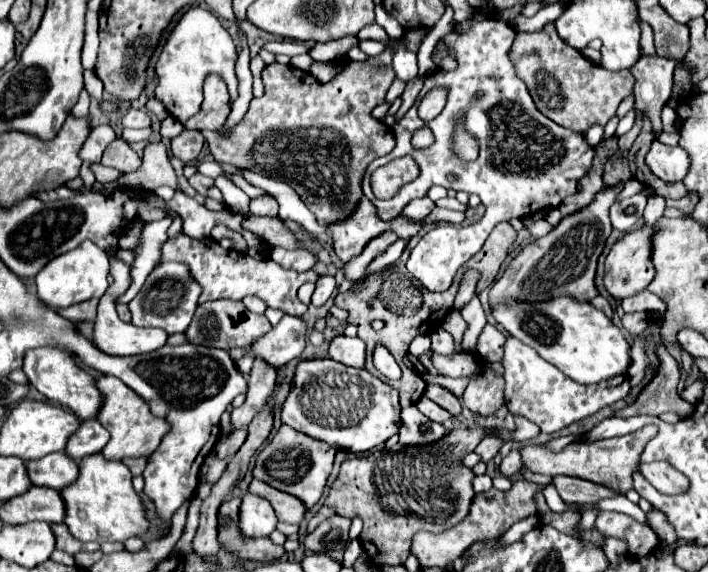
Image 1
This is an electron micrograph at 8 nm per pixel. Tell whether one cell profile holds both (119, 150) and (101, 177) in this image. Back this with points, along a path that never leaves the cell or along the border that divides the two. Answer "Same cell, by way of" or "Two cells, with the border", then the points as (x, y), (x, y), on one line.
Two cells, with the border (101, 162), (102, 165), (113, 167), (114, 169), (121, 171), (123, 174)

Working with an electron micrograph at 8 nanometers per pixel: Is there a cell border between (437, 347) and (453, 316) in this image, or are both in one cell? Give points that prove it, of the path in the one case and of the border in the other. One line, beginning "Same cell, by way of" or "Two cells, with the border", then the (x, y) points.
Two cells, with the border (442, 326), (443, 329), (445, 329), (445, 331), (448, 331), (452, 335), (455, 341), (456, 352)

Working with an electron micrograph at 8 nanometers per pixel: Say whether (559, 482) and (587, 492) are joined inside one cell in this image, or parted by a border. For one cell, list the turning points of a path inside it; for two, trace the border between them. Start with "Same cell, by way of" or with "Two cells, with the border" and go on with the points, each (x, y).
Same cell, by way of (573, 482)

